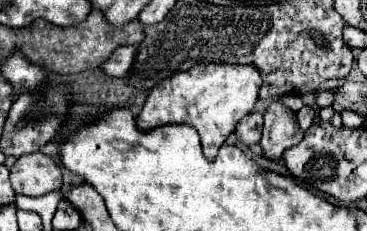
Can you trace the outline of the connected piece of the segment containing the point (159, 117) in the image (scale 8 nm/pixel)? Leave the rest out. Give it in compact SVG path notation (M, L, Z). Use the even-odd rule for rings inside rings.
M209 64L195 66L187 72L179 72L161 80L143 104L143 110L137 116L139 130L153 130L165 124L189 124L201 136L203 154L207 160L213 160L227 140L233 134L235 124L253 112L253 106L259 98L261 76L251 66L229 66L229 64Z

